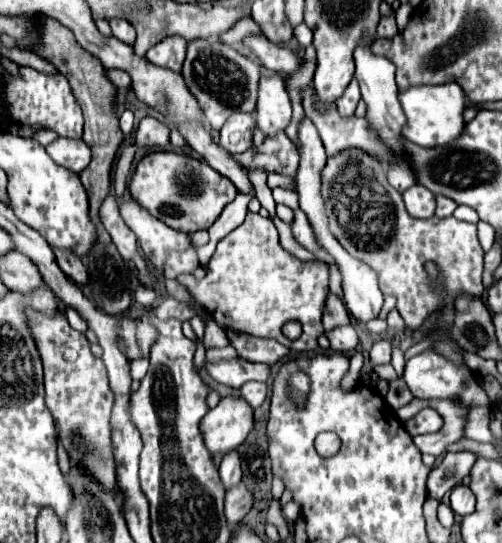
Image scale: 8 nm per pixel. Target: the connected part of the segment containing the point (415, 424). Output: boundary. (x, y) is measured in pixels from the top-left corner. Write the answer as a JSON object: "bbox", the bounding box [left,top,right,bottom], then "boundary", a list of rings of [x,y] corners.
{"bbox":[404,408,442,432],"boundary":[[[426,408],[418,412],[414,418],[410,418],[408,422],[404,422],[404,428],[408,432],[438,432],[440,426],[442,426],[442,418],[432,408]]]}

